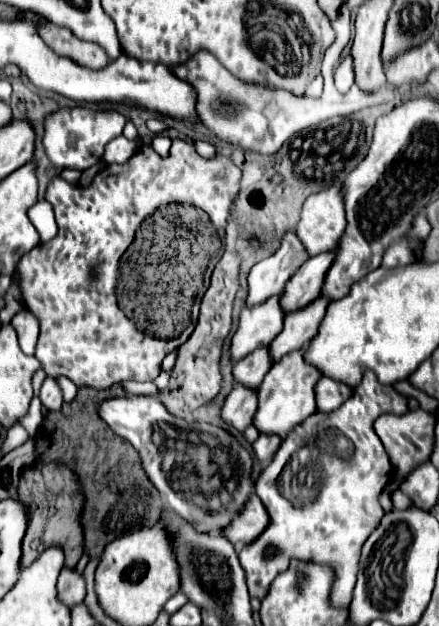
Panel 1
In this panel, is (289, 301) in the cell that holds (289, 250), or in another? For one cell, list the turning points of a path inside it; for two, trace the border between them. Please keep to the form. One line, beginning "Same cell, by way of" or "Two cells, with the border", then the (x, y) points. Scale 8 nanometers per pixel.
Two cells, with the border (279, 296), (282, 294), (285, 284), (290, 280), (290, 277), (294, 275), (294, 273), (296, 273), (296, 271), (309, 259), (309, 257)

